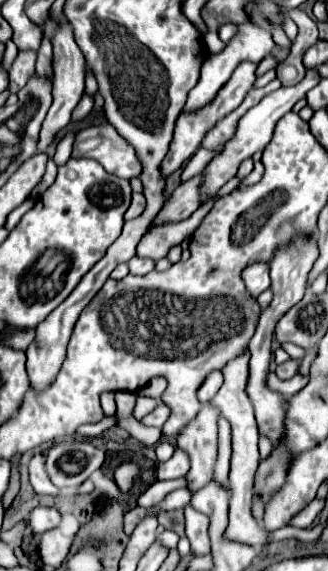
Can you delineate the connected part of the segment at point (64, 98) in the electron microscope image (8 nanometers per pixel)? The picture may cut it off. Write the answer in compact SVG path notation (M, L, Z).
M53 19L47 21L47 27L43 29L45 37L51 37L53 41L53 59L55 59L55 101L43 121L43 127L41 127L41 133L39 133L39 143L37 143L37 149L39 153L45 151L51 141L55 139L55 135L65 129L71 121L71 111L75 109L75 105L81 101L83 97L83 91L85 91L85 57L79 49L79 45L75 43L75 37L73 37L73 31L69 27L69 23L61 23L57 25Z

